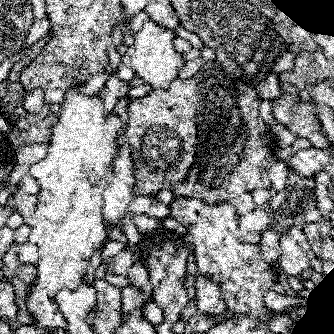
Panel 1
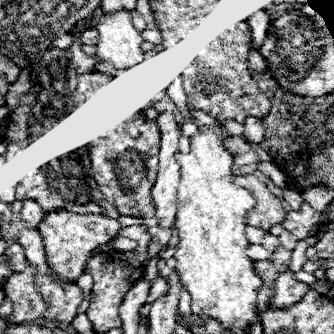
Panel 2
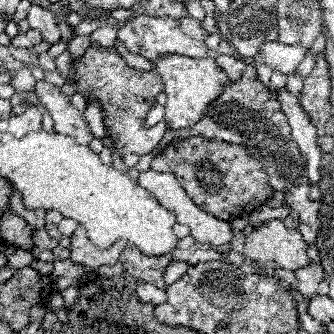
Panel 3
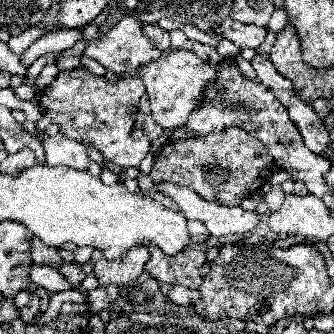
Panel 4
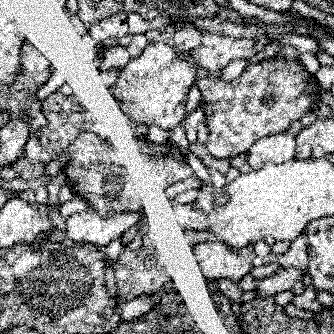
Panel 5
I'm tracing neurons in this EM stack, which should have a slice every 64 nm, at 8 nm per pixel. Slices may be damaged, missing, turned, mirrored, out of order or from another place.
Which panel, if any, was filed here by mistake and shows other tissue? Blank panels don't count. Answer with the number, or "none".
none

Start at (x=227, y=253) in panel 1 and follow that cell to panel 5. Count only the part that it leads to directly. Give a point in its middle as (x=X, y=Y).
(x=154, y=90)

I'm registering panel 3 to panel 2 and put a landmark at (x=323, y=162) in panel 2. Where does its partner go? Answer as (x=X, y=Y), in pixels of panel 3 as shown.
(x=88, y=324)

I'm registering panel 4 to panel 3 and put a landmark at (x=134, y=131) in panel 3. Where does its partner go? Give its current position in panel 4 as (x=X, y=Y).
(x=126, y=141)

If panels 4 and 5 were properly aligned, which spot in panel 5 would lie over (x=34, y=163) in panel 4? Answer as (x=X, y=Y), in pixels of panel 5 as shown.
(x=309, y=156)

